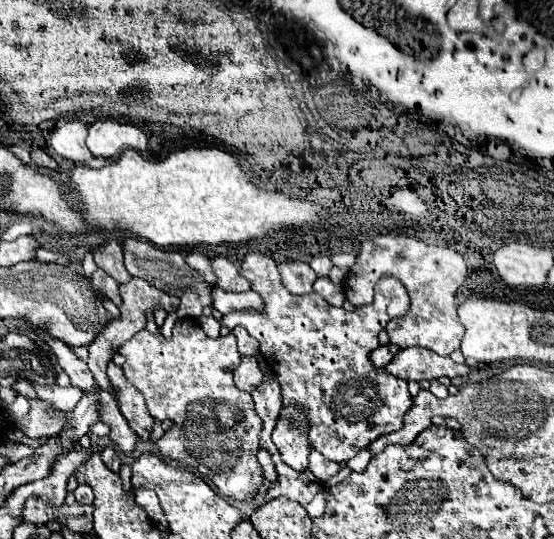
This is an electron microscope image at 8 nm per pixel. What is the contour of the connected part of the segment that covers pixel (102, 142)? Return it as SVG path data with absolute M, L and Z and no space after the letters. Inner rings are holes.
M95 121L89 127L87 135L87 147L95 157L119 157L127 149L145 151L147 149L147 137L145 133L129 123L117 123L117 121Z

